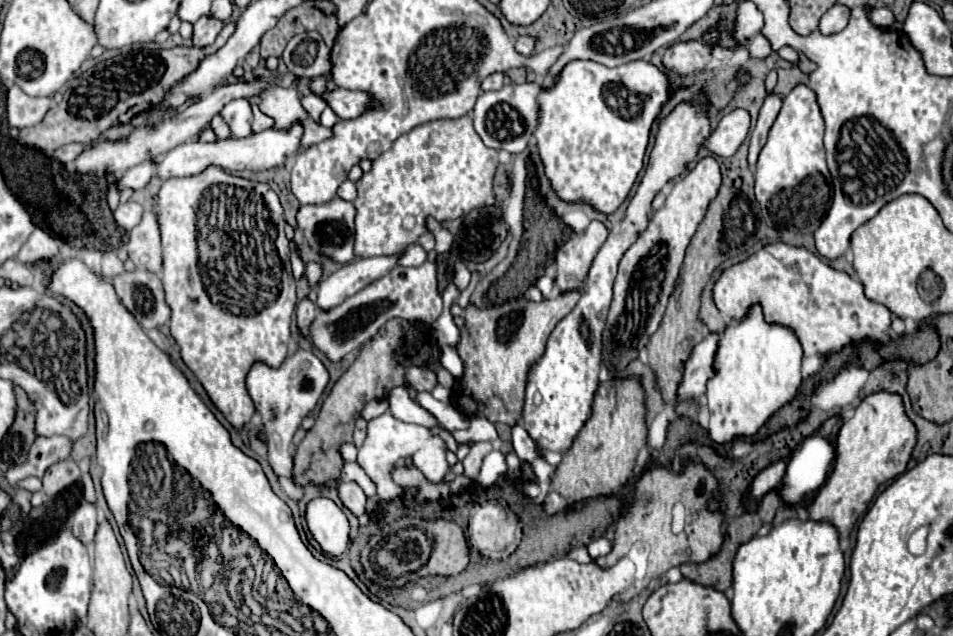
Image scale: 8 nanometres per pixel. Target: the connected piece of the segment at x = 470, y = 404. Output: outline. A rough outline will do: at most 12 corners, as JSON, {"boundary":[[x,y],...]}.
{"boundary":[[582,287],[468,303],[454,405],[520,421],[526,373]]}

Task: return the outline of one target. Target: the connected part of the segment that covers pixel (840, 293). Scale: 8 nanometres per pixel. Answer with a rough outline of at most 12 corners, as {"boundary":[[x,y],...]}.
{"boundary":[[804,247],[722,271],[722,317],[758,301],[808,353],[889,340],[890,311]]}

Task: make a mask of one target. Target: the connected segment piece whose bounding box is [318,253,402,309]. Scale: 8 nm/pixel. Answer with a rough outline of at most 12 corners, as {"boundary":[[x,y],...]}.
{"boundary":[[402,253],[356,259],[320,283],[330,309],[382,279]]}

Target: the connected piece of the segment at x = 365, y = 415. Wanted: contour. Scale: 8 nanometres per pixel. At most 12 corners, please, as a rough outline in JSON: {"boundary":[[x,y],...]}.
{"boundary":[[386,399],[370,401],[362,409],[362,419],[382,415],[388,409]]}

